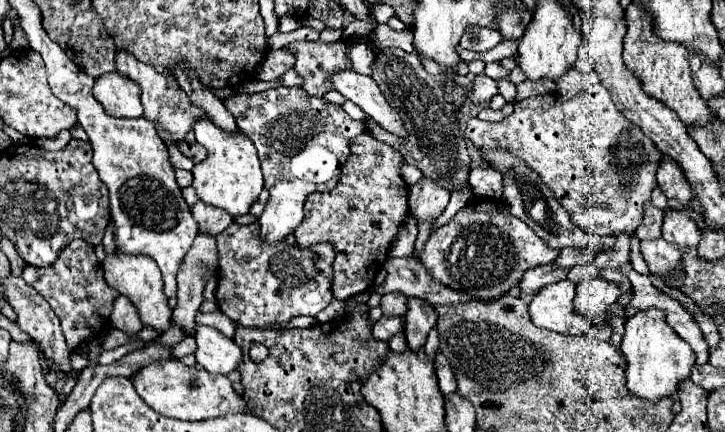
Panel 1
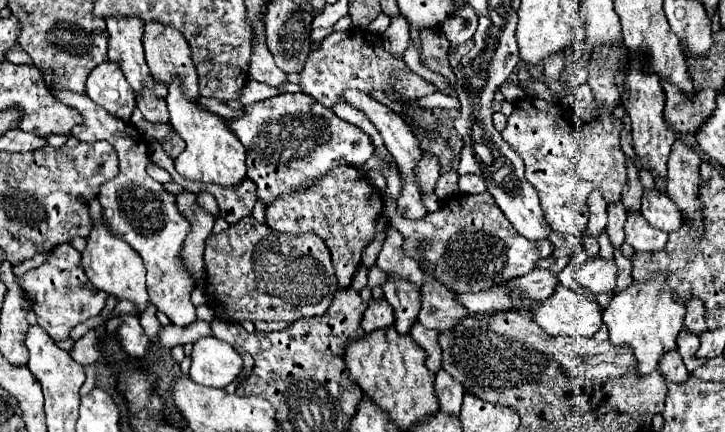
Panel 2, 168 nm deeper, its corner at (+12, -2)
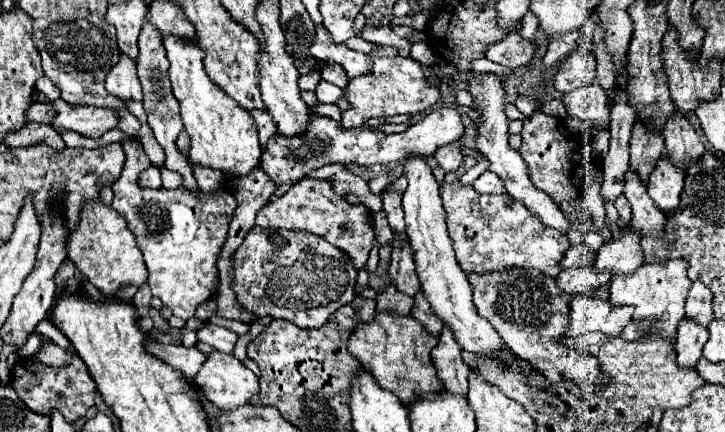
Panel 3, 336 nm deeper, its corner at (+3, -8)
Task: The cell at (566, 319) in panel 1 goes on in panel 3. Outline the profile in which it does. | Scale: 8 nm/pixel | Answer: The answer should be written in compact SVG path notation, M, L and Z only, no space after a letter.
M575 296L571 302L571 322L567 336L583 336L587 332L603 332L607 336L619 336L631 322L633 308L613 308L607 300L593 296Z

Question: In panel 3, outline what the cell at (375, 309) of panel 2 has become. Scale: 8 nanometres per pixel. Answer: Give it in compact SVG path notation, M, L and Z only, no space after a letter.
M389 284L379 296L377 296L377 308L381 310L391 310L395 314L401 316L409 316L411 308L413 308L413 298L405 296L403 292L399 292L393 284Z

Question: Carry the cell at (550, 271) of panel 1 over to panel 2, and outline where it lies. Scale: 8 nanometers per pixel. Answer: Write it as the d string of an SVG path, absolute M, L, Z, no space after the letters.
M550 256L550 258L544 258L544 260L536 262L536 268L548 268L548 270L552 270L554 274L558 274L560 270L566 268L566 264L568 264L568 258L566 258L566 256L564 256L564 258L554 258L554 256Z

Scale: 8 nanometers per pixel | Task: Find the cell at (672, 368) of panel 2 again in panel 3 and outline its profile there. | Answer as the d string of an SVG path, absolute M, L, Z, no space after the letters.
M683 318L677 326L677 360L681 368L691 368L701 358L701 350L707 342L707 328L701 328L701 324L693 324L693 320Z

